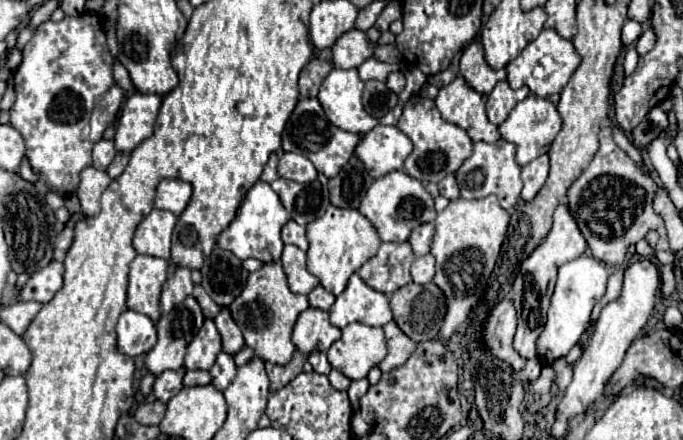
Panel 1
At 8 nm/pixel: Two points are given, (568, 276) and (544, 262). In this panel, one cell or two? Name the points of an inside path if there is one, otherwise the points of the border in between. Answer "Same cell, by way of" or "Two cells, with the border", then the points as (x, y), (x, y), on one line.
Two cells, with the border (537, 350), (537, 340), (546, 324), (558, 269), (563, 264), (575, 260), (575, 258), (579, 258), (579, 256), (588, 252)

